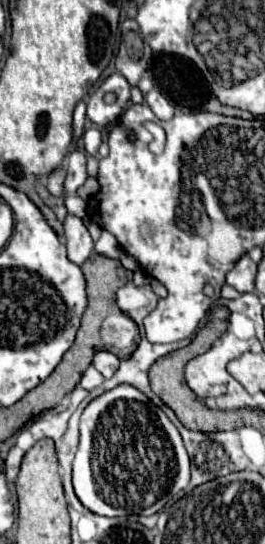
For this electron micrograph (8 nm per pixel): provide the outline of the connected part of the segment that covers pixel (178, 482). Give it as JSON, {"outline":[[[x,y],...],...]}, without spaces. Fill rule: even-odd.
{"outline":[[[119,385],[93,399],[81,415],[81,441],[73,461],[73,487],[79,501],[105,517],[153,515],[189,483],[189,455],[177,427],[139,389]]]}

